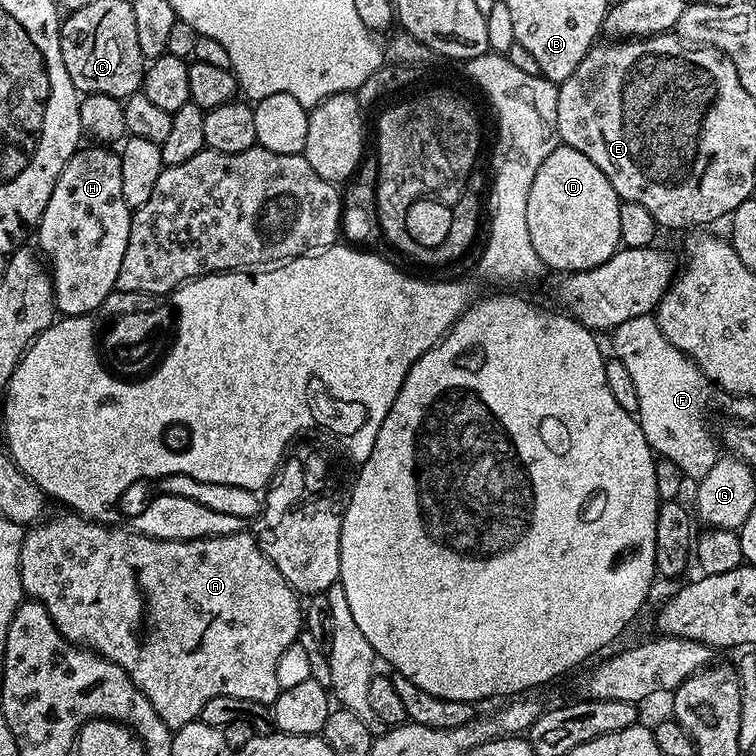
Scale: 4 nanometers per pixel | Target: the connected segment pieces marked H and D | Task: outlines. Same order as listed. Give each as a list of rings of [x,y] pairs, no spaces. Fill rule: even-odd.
[[[87,146],[81,147],[66,162],[54,190],[50,194],[50,202],[46,202],[46,210],[42,214],[38,227],[34,232],[34,240],[40,243],[39,251],[43,259],[50,265],[52,274],[52,285],[56,295],[56,310],[61,317],[65,316],[87,316],[95,313],[101,306],[105,298],[111,293],[117,291],[118,270],[122,270],[122,257],[126,255],[126,242],[130,242],[130,226],[132,225],[133,209],[128,207],[126,198],[122,196],[122,162],[119,155],[108,146]]]
[[[557,146],[538,166],[538,174],[534,174],[534,186],[530,186],[530,199],[526,201],[526,223],[530,226],[530,242],[534,242],[534,250],[538,250],[538,258],[556,274],[565,272],[581,272],[590,270],[606,258],[610,258],[621,247],[618,230],[618,210],[622,201],[619,194],[610,186],[606,174],[586,158],[586,154],[578,154],[578,150]]]

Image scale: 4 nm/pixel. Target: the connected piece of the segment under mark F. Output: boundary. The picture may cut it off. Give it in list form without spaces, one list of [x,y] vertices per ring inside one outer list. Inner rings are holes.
[[[655,315],[630,318],[630,322],[622,322],[622,326],[611,329],[610,336],[612,348],[616,351],[613,352],[615,359],[626,366],[638,390],[635,415],[653,453],[661,461],[669,460],[692,482],[706,478],[710,466],[714,466],[718,459],[718,440],[708,429],[708,403],[714,393],[712,381],[704,377],[704,371],[682,354],[678,346],[670,343],[666,334],[662,334]]]

